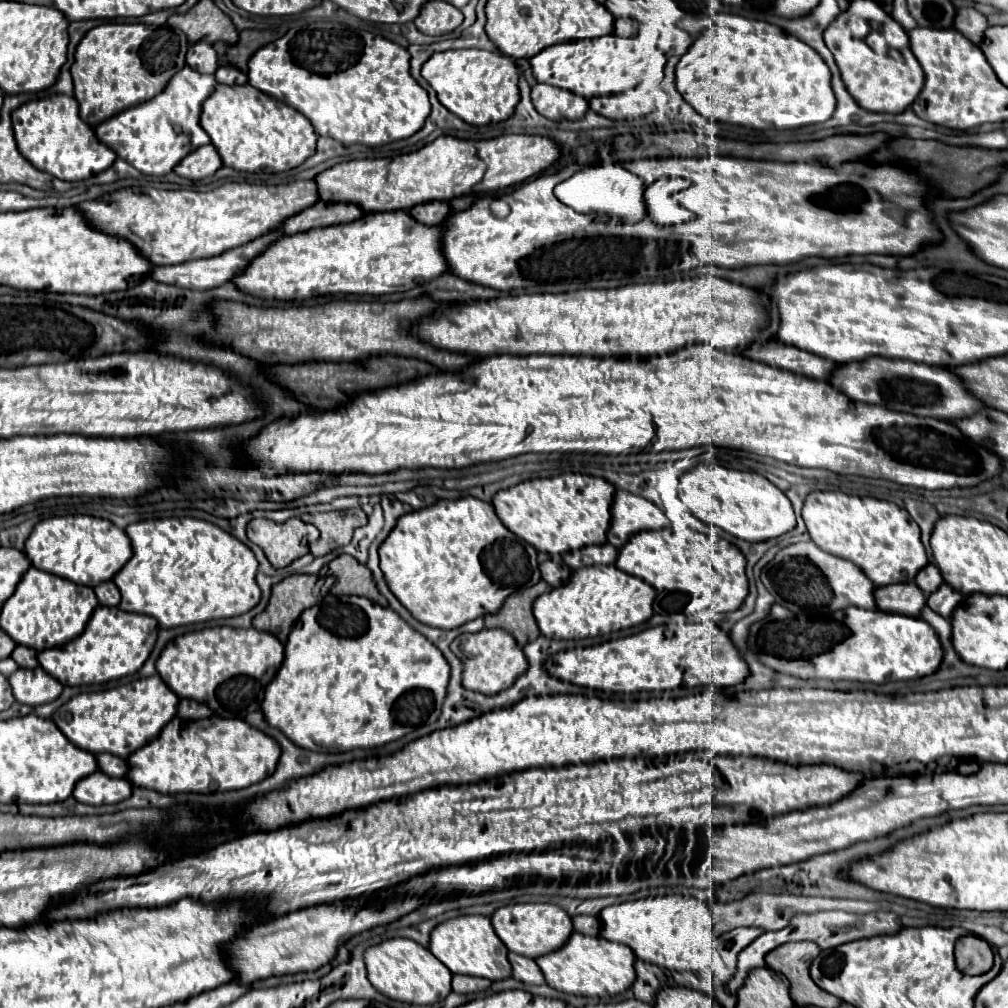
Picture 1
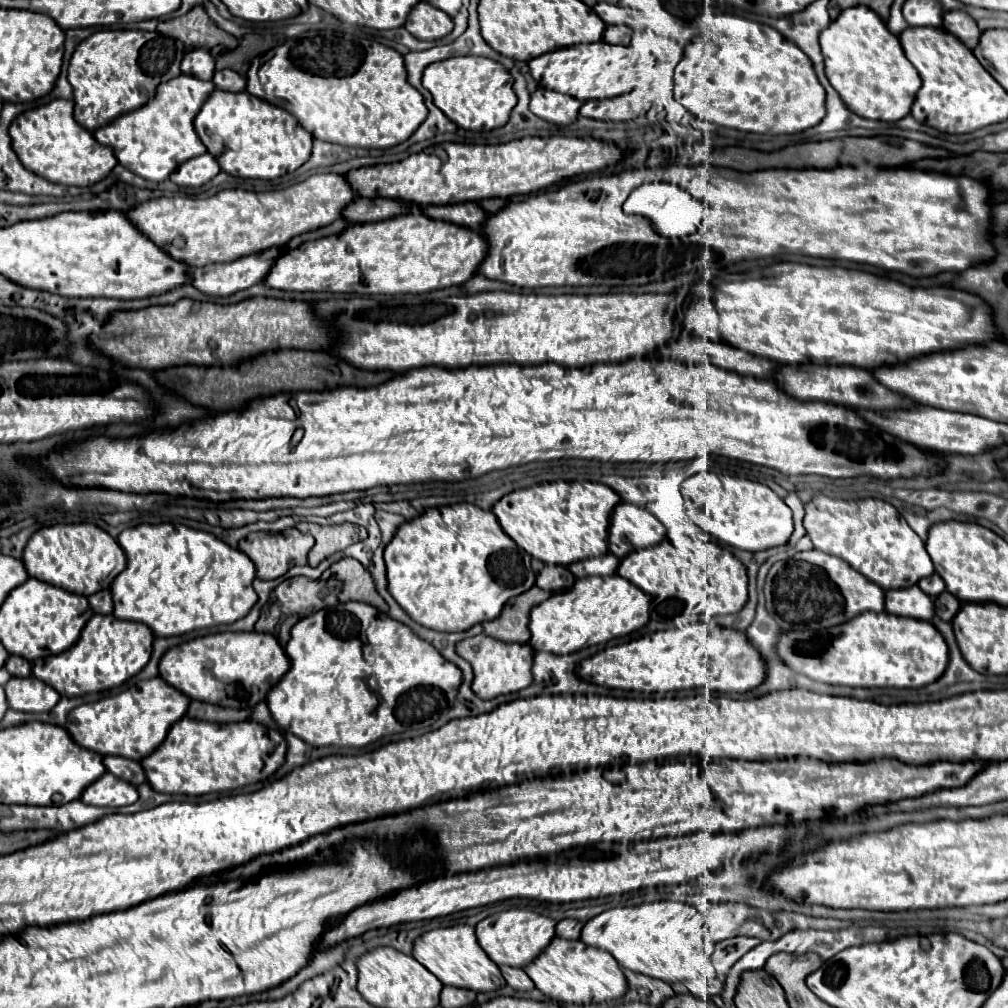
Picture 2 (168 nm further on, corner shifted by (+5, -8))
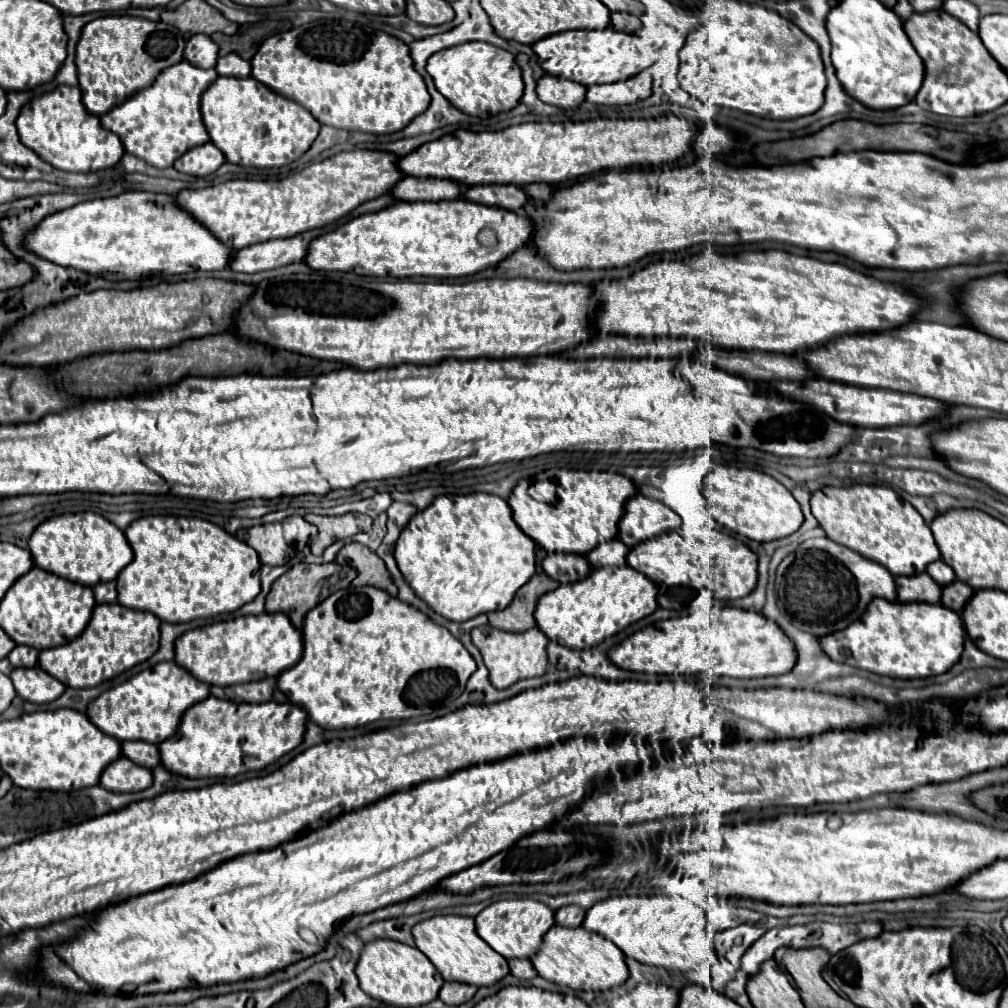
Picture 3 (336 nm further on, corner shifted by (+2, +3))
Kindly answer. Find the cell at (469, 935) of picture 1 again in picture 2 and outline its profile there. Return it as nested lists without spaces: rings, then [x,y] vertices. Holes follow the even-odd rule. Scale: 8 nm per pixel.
[[[467,924],[437,928],[419,936],[413,946],[413,956],[417,958],[417,962],[421,962],[429,972],[433,972],[447,986],[469,988],[475,992],[491,992],[491,990],[499,990],[505,986],[505,980],[497,964],[479,946],[475,938],[475,928]]]

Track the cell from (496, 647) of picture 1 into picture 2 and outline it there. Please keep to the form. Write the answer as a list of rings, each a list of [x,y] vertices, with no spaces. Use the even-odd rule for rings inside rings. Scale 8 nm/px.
[[[479,634],[475,638],[461,640],[455,646],[455,652],[465,658],[473,668],[473,684],[471,690],[485,700],[497,698],[501,694],[511,694],[523,690],[531,684],[531,662],[533,662],[533,648],[529,644],[507,644],[495,640],[487,634]]]

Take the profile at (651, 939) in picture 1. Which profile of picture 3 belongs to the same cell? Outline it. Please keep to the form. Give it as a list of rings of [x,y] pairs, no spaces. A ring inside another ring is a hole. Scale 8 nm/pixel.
[[[678,895],[612,897],[590,907],[582,927],[610,939],[630,959],[670,971],[692,971],[706,955],[706,915],[698,905]]]

